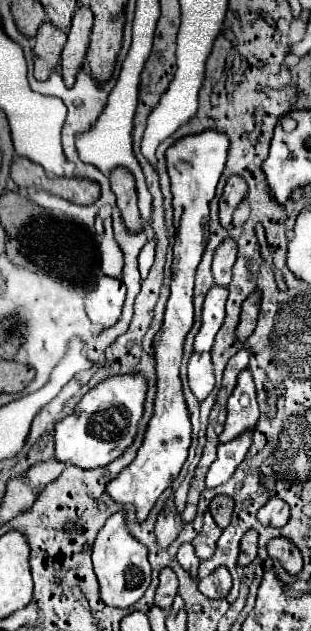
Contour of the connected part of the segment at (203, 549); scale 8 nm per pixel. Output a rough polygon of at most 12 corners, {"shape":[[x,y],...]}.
{"shape":[[211,513],[203,515],[203,529],[193,539],[195,555],[207,559],[215,553],[221,535]]}

